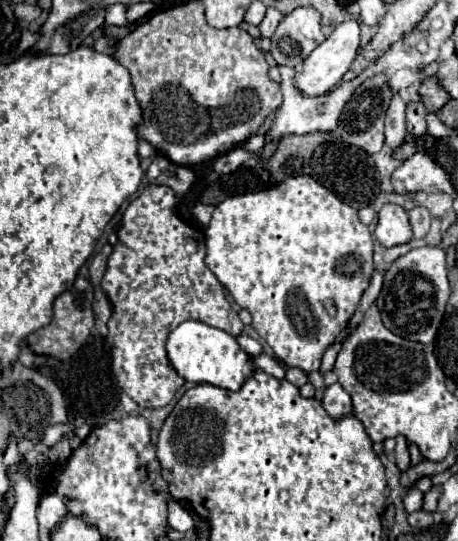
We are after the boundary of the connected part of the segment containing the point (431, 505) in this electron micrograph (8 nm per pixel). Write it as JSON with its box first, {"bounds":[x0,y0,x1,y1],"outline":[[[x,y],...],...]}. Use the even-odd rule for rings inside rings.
{"bounds":[423,486,441,512],"outline":[[[433,486],[427,494],[425,494],[425,504],[423,504],[423,510],[425,512],[435,512],[437,510],[437,500],[441,498],[441,488]]]}

